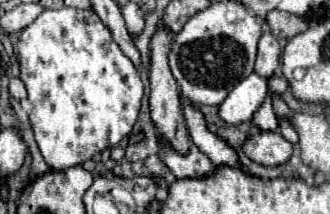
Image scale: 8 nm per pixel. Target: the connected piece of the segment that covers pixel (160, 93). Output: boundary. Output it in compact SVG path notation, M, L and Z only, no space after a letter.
M159 24L153 40L151 40L151 120L155 124L157 136L161 140L165 140L177 154L185 154L189 152L189 136L187 136L187 128L183 122L183 112L181 112L181 102L179 102L179 92L177 92L177 82L169 70L169 62L167 62L167 54L169 54L169 44L171 44L173 36L169 34L167 28L163 28Z

